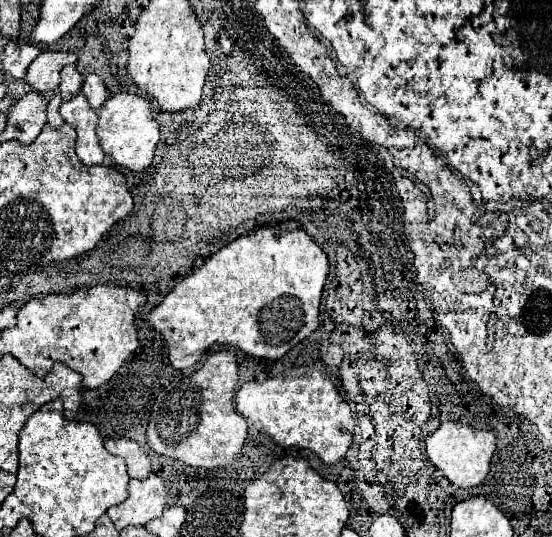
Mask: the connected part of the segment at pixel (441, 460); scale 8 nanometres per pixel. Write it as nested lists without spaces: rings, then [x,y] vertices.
[[[444,422],[436,432],[426,438],[426,454],[434,468],[442,470],[442,474],[458,488],[470,490],[480,486],[490,472],[490,460],[496,450],[496,436],[488,430],[474,430],[470,426],[462,426],[458,422]]]

